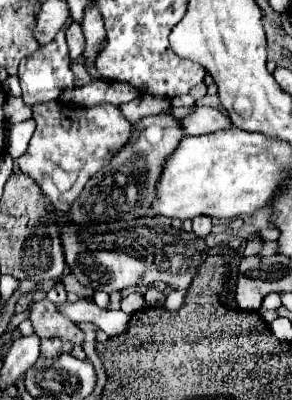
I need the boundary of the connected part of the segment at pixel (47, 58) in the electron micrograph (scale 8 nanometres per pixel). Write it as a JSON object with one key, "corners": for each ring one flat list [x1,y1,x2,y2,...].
{"corners":[[64,29,56,35,56,41,42,45,36,53,32,53,32,57,26,57,20,63,18,79,20,79,20,87,22,87,22,99,28,107,54,101,56,95,60,93,60,89,74,87,74,73,70,69,70,57,68,57,68,47,66,47,66,39,64,39]]}

